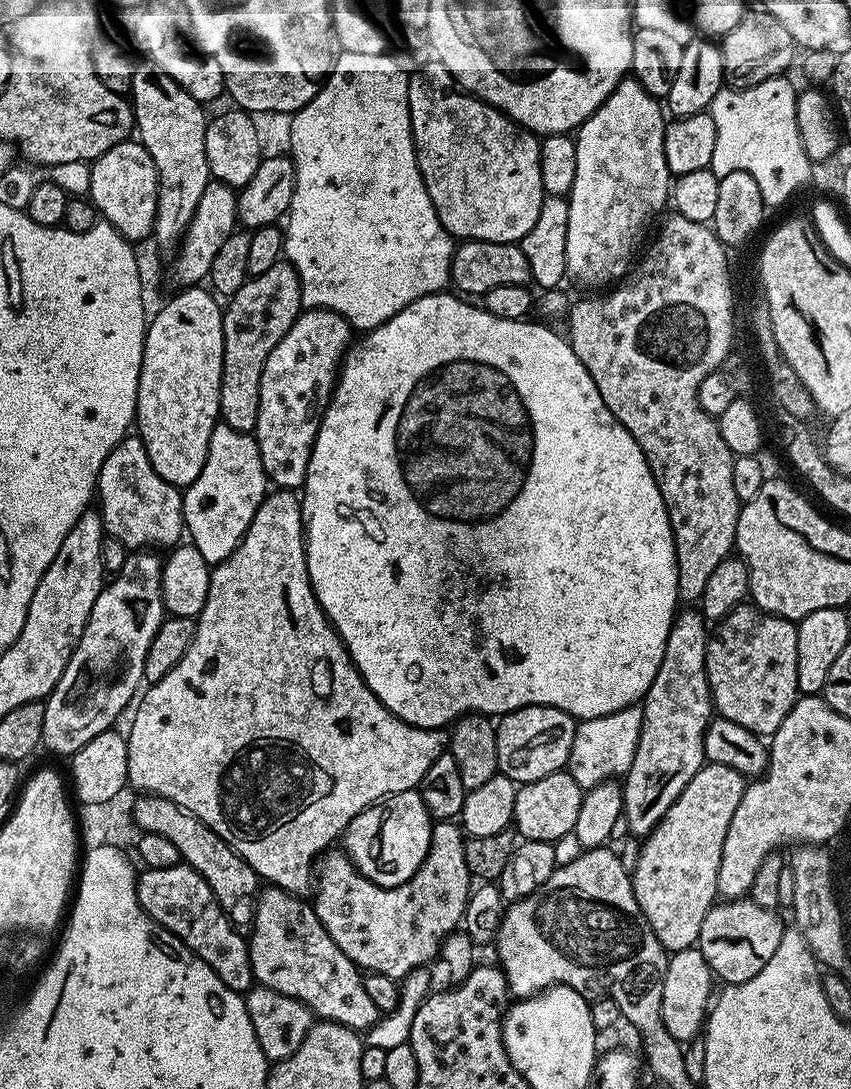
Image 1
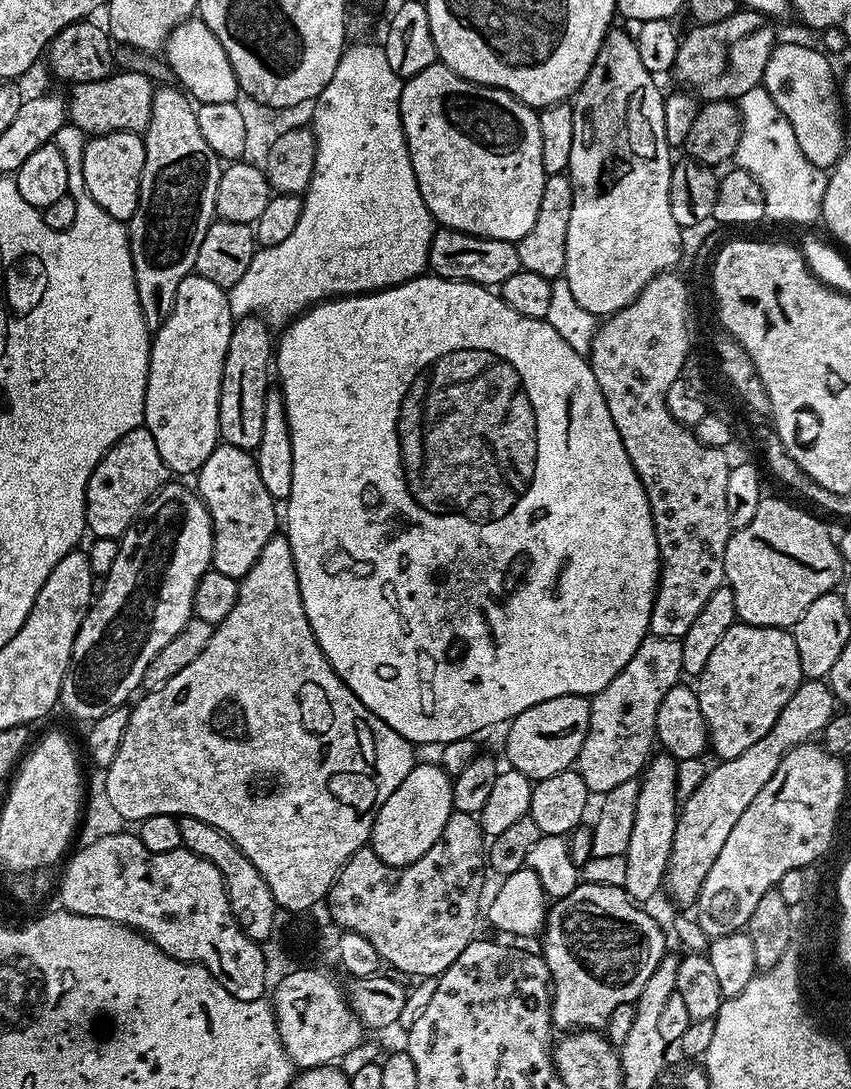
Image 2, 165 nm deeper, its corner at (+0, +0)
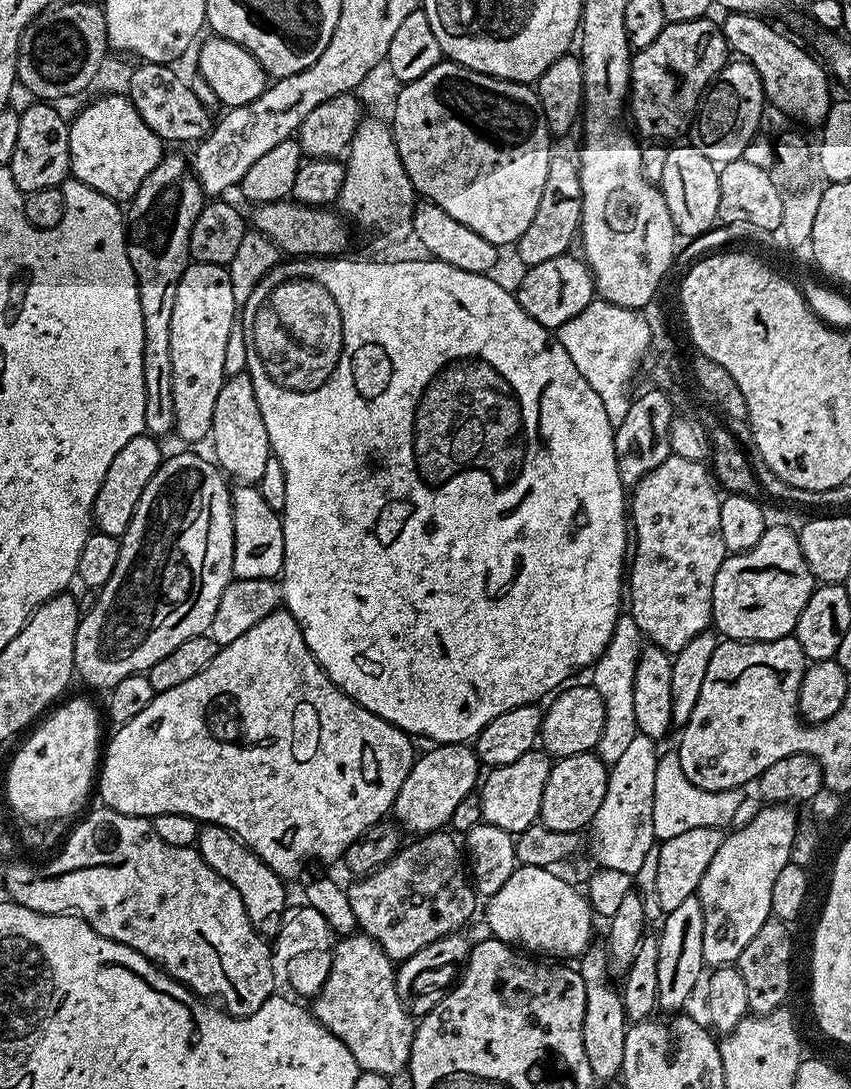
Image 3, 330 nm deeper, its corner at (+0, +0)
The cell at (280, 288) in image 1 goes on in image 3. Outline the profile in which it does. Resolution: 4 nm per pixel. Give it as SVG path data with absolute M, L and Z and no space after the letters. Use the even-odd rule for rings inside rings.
M246 374L227 377L222 390L218 390L218 402L214 402L211 440L211 455L225 477L241 484L259 485L266 471L266 462L273 459L273 455L266 434L266 422L262 422L262 410L258 410L258 398L254 396L254 382L250 382Z

